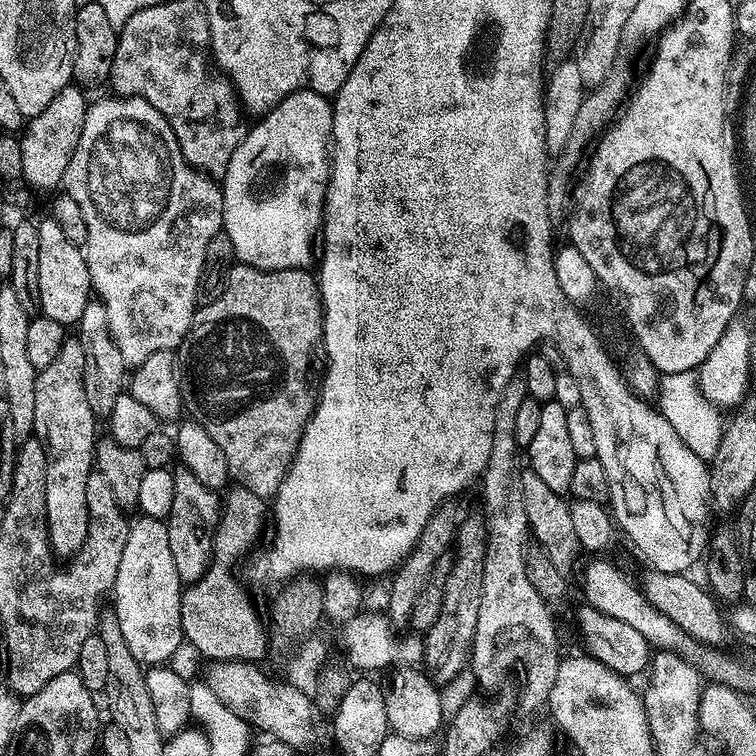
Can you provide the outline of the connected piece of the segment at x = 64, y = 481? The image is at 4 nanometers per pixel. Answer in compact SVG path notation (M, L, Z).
M78 338L65 339L58 358L50 366L39 369L34 386L35 439L44 445L48 459L46 470L46 510L48 511L48 543L57 557L72 556L90 540L88 504L90 508L90 481L94 475L96 458L96 424L98 417L86 402L84 367L86 354Z

